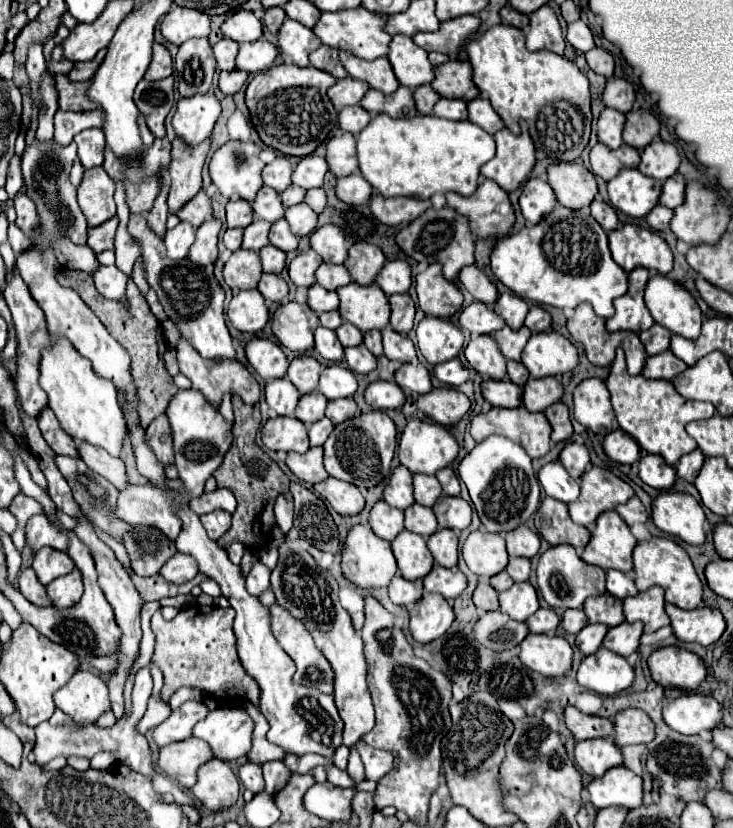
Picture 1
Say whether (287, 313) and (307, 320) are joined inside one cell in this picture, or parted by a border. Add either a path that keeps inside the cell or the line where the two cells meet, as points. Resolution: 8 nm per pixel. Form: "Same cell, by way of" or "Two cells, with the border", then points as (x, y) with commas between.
Same cell, by way of (298, 316)

